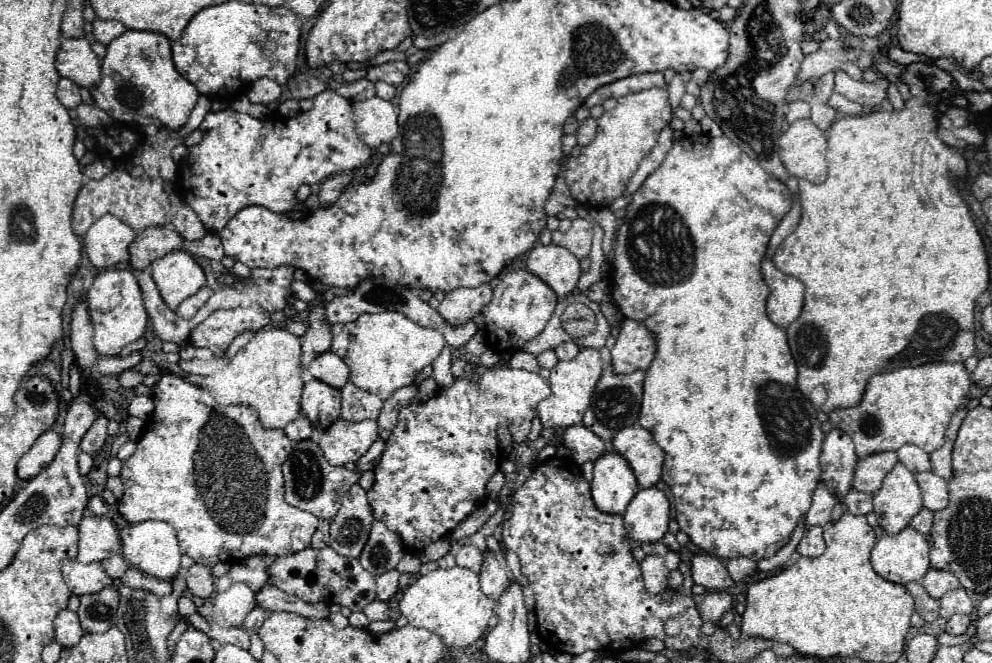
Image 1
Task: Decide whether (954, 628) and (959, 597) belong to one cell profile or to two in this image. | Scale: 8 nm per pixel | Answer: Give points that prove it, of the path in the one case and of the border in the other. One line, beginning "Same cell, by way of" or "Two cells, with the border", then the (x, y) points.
Two cells, with the border (947, 620), (958, 613), (974, 615)

